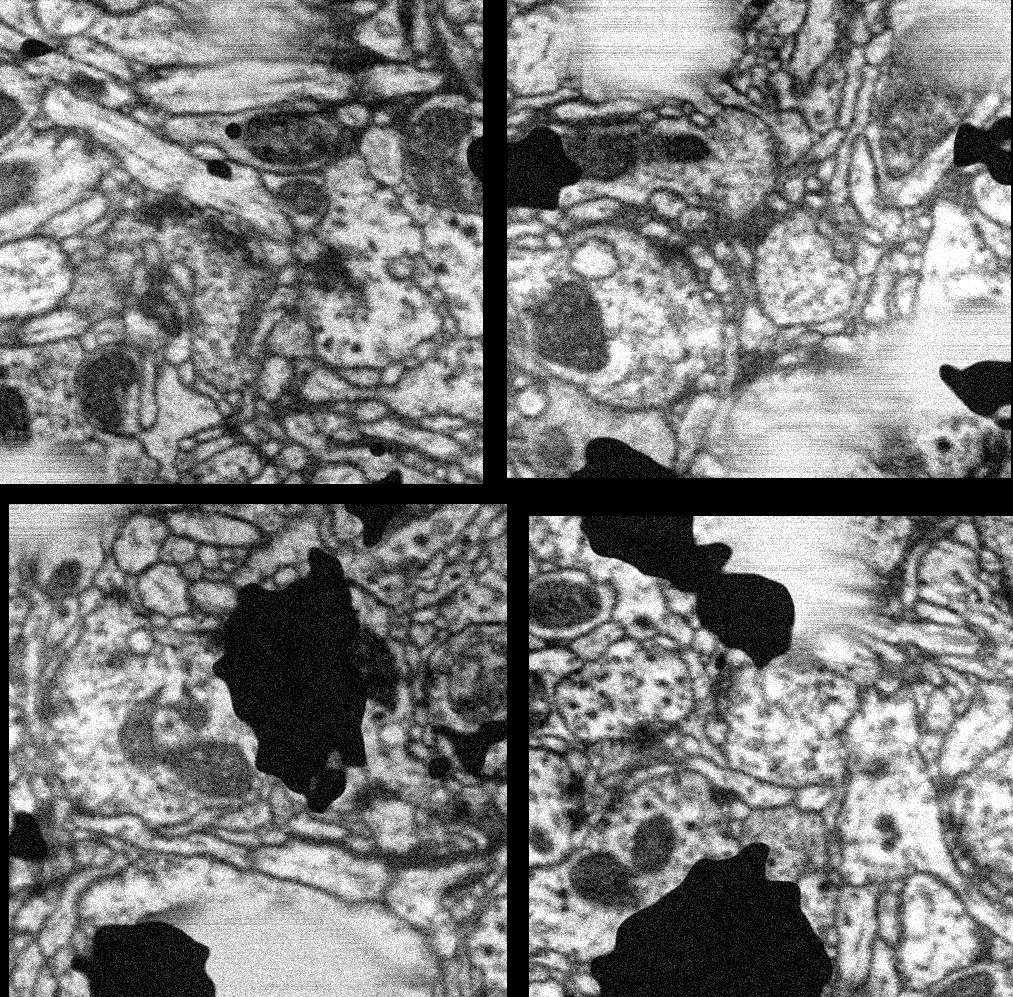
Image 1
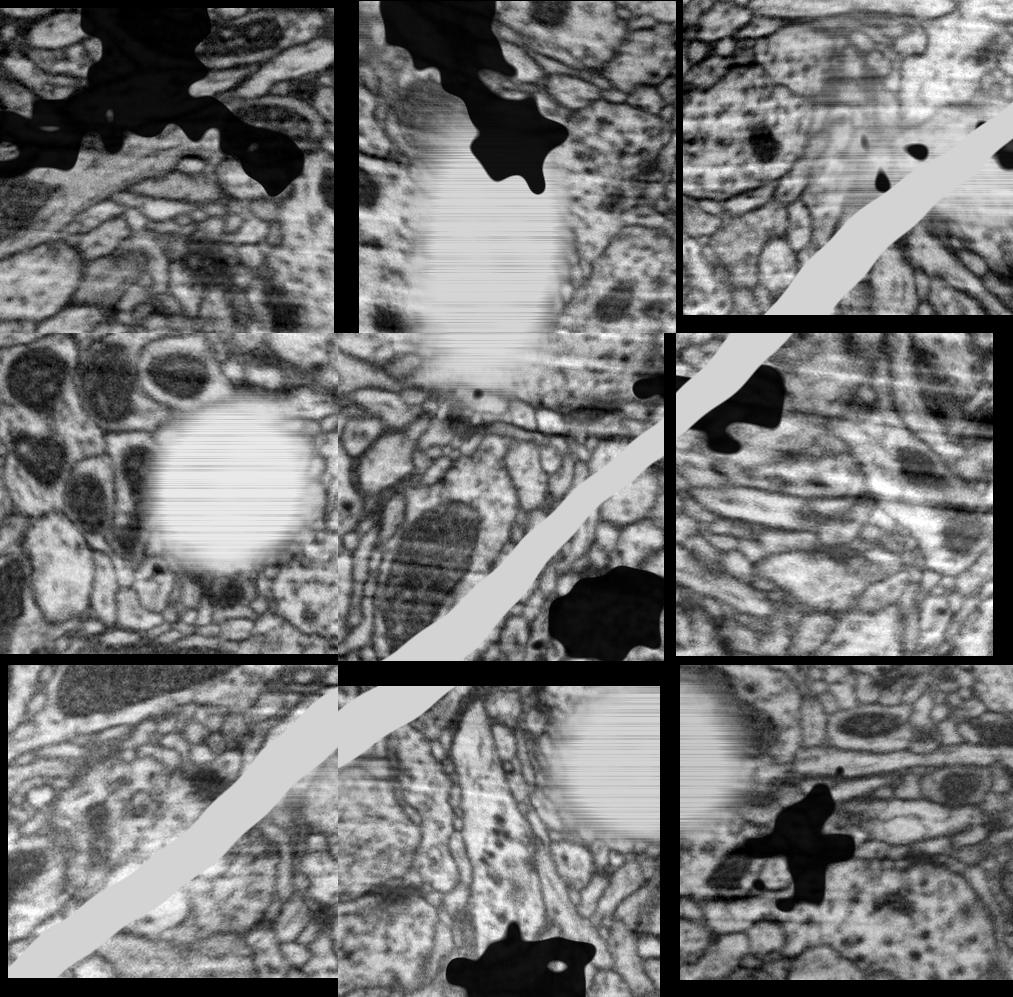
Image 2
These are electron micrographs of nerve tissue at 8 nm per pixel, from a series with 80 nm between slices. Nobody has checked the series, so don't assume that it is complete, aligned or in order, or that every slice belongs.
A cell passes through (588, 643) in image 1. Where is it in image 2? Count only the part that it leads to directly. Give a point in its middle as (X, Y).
(568, 91)

